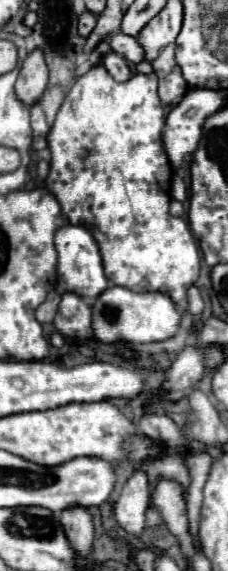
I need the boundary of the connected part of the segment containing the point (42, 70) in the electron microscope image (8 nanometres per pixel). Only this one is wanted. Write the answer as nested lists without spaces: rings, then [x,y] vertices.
[[[40,49],[32,51],[18,75],[16,81],[16,95],[26,105],[34,105],[48,87],[48,67],[44,63],[44,55]]]

